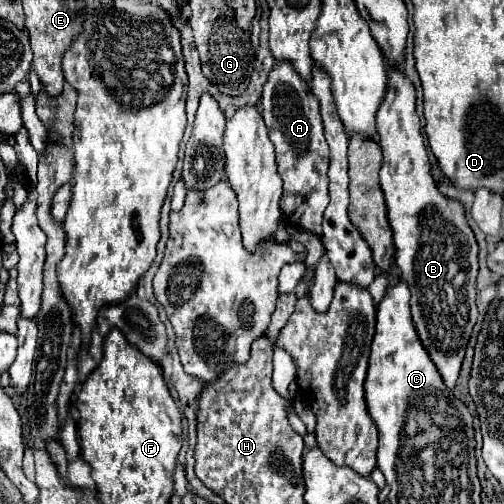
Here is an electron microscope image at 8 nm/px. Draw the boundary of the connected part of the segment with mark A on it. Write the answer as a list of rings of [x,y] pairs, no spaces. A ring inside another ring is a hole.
[[[275,62],[261,96],[263,120],[269,130],[269,138],[275,146],[275,160],[283,178],[281,212],[283,220],[299,230],[321,236],[323,212],[329,204],[329,148],[323,136],[323,122],[319,116],[319,100],[311,94],[305,80],[287,62]]]

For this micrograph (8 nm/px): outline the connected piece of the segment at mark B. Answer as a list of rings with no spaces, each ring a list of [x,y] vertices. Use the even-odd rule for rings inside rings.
[[[389,68],[389,88],[377,112],[377,130],[383,150],[381,190],[385,194],[387,220],[393,230],[395,264],[401,280],[405,280],[411,290],[411,316],[417,336],[445,386],[453,390],[477,322],[475,278],[479,270],[479,248],[475,234],[467,224],[463,206],[437,190],[421,136],[421,122],[415,114],[415,88],[409,78],[395,68]]]

